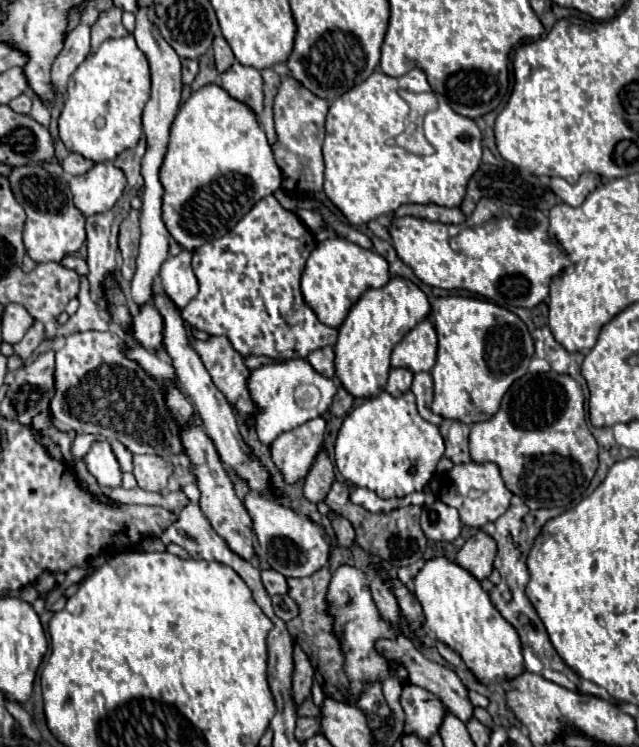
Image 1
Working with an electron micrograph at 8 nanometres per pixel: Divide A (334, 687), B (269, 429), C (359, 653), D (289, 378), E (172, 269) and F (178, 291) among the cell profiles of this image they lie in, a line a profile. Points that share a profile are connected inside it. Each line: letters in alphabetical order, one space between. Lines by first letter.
A
B D
C
E F

